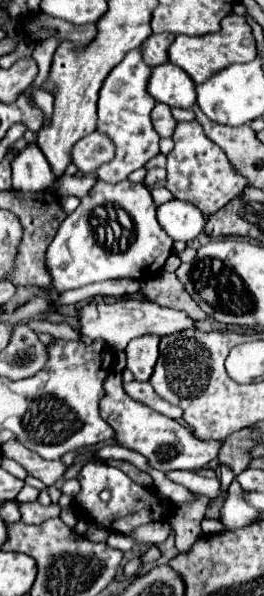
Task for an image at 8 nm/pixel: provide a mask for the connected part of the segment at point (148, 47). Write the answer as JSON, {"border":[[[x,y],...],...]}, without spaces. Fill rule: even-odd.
{"border":[[[151,34],[143,44],[143,60],[153,68],[169,62],[167,50],[173,44],[175,34]]]}

